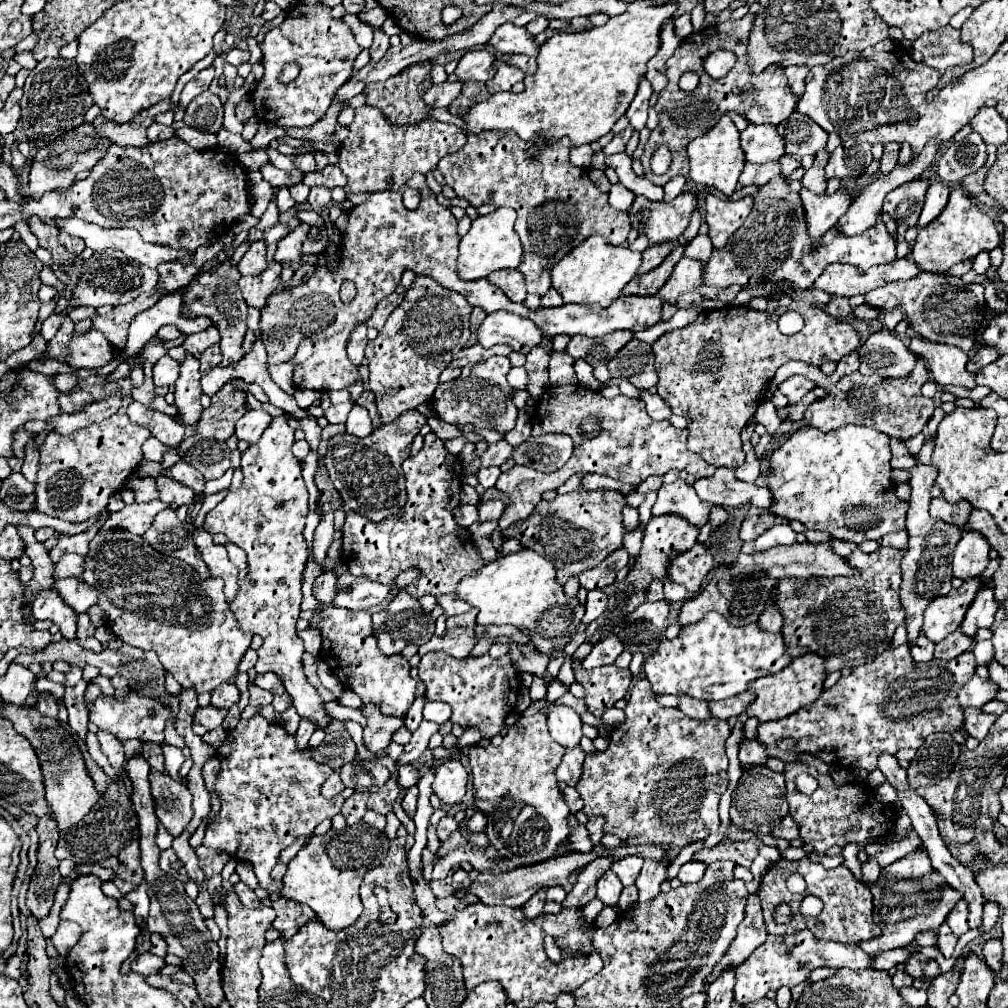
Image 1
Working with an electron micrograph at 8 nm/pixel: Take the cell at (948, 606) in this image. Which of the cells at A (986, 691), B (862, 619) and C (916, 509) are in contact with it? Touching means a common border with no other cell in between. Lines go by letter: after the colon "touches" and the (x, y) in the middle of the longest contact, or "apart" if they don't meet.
A: apart
B: apart
C: touches (928, 605)

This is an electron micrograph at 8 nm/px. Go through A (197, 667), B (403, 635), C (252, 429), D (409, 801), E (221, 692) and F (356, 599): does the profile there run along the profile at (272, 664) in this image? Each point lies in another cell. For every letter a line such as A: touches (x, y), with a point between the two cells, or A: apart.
A: touches (237, 622)
B: apart
C: touches (262, 431)
D: apart
E: apart
F: apart

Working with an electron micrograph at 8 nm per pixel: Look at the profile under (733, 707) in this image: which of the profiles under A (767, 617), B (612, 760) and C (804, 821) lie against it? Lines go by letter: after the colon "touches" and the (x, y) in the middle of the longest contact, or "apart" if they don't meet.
A: apart
B: touches (720, 718)
C: apart

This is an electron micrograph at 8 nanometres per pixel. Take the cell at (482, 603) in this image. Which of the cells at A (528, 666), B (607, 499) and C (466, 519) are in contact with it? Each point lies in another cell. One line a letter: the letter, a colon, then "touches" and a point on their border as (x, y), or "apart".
A: touches (538, 651)
B: touches (548, 560)
C: apart

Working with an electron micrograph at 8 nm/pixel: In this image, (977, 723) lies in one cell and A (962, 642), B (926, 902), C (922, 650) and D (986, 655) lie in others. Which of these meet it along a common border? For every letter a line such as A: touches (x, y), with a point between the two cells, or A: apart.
A: apart
B: apart
C: apart
D: apart

